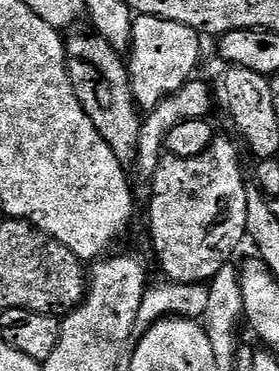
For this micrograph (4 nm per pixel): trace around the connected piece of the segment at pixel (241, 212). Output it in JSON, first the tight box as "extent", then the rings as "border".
{"extent":[150,138,248,284],"border":[[[216,138],[208,146],[208,150],[204,150],[204,154],[200,154],[196,158],[180,158],[179,156],[163,155],[158,162],[158,169],[154,172],[150,184],[150,240],[154,243],[154,252],[158,255],[158,264],[162,267],[162,272],[167,281],[176,284],[198,283],[206,284],[222,269],[225,264],[231,263],[235,258],[234,251],[238,248],[241,240],[247,239],[246,223],[248,222],[248,185],[246,185],[246,176],[242,173],[242,156],[238,153],[239,145],[233,144],[230,140],[222,140]]]}

